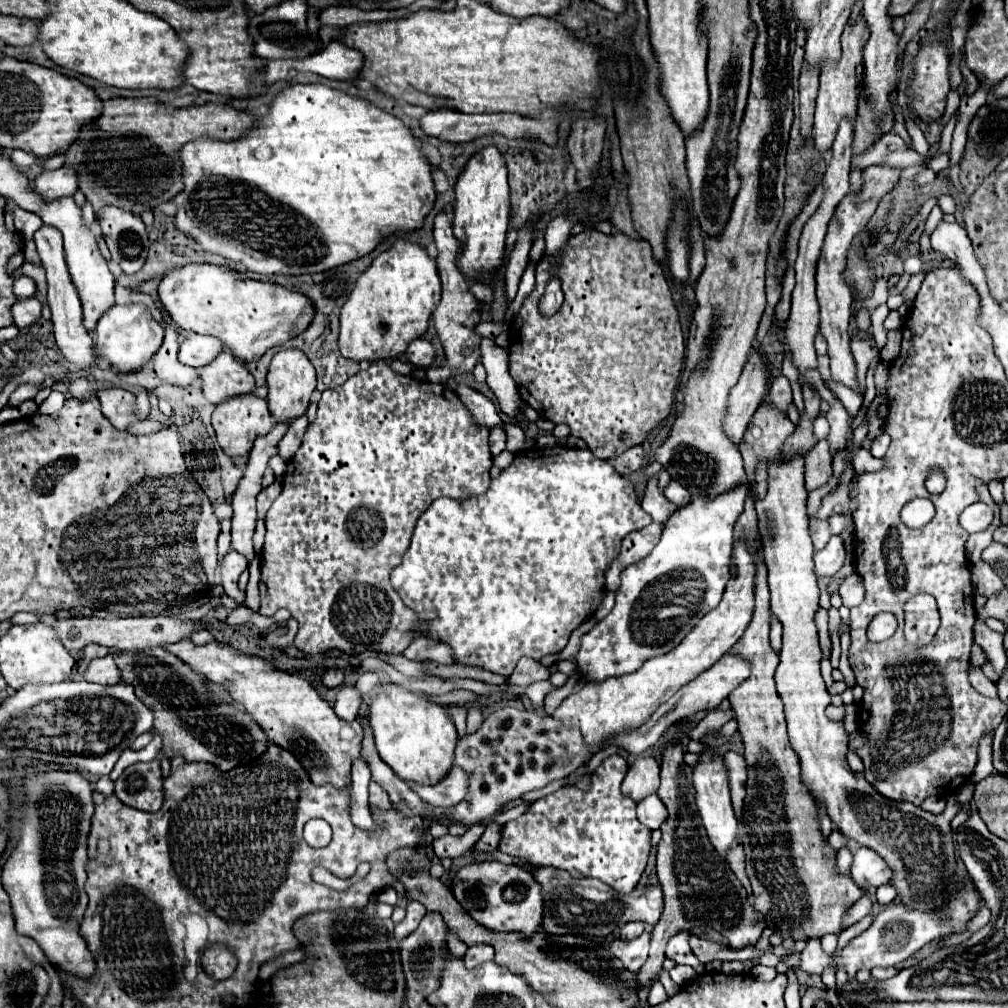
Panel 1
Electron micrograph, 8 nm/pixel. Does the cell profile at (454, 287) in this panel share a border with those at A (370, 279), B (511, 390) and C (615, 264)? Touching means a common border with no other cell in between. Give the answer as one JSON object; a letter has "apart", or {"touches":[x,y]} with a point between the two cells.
{"A":{"touches":[440,292]},"B":{"touches":[479,347]},"C":"apart"}

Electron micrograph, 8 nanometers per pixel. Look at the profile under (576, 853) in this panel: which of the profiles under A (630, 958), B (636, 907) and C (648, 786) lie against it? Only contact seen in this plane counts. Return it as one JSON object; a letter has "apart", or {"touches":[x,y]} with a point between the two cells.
{"A":"apart","B":{"touches":[606,884]},"C":{"touches":[621,783]}}

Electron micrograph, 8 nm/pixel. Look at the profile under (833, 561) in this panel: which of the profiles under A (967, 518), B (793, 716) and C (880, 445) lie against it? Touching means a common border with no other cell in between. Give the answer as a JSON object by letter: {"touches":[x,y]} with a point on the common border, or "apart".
{"A":"apart","B":{"touches":[813,564]},"C":"apart"}

